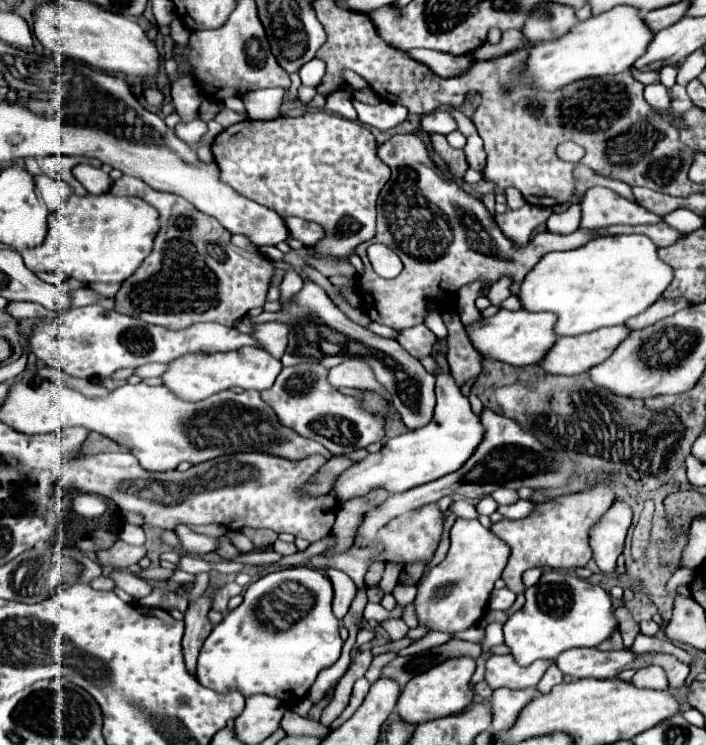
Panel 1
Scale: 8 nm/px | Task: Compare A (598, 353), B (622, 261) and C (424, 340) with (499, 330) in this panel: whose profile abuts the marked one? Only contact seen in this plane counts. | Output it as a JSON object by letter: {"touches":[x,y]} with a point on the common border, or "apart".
{"A":{"touches":[547,350]},"B":{"touches":[544,311]},"C":"apart"}

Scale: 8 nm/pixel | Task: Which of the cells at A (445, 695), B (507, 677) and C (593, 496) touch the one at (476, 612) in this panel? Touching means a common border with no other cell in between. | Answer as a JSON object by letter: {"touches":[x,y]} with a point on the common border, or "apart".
{"A":"apart","B":"apart","C":{"touches":[505,544]}}

